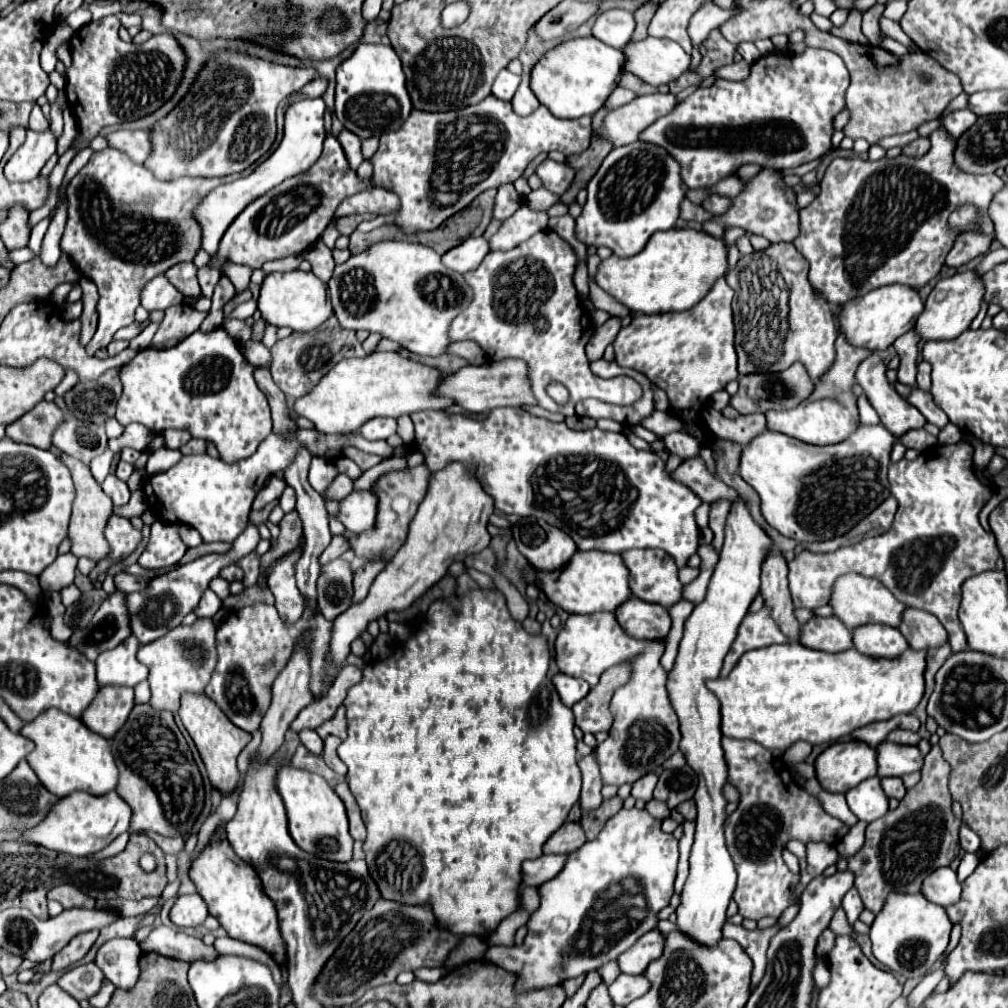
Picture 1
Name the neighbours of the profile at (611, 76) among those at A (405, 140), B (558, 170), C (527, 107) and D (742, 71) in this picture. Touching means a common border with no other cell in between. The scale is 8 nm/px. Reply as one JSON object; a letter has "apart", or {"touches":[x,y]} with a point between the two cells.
{"A":{"touches":[563,117]},"B":"apart","C":{"touches":[535,96]},"D":"apart"}

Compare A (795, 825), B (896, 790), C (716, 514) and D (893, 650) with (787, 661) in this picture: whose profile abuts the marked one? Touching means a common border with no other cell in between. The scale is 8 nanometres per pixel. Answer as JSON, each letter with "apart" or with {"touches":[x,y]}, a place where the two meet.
{"A":{"touches":[748,739]},"B":"apart","C":"apart","D":{"touches":[879,657]}}

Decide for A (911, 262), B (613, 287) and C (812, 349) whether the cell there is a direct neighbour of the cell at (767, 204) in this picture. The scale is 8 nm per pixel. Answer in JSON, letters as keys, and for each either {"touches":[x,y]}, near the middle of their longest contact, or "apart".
{"A":{"touches":[799,226]},"B":{"touches":[711,234]},"C":{"touches":[780,242]}}

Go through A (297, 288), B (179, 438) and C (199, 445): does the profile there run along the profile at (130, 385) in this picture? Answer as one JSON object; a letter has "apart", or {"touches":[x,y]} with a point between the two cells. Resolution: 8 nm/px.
{"A":"apart","B":{"touches":[178,429]},"C":{"touches":[199,437]}}

